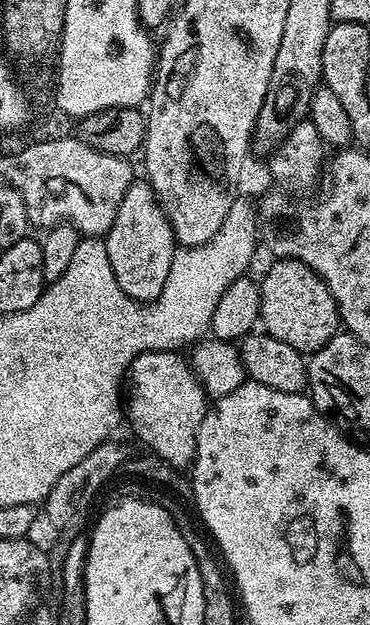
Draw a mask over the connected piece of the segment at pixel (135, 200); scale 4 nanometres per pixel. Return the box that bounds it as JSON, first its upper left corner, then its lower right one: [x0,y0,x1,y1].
[104,180,176,304]

